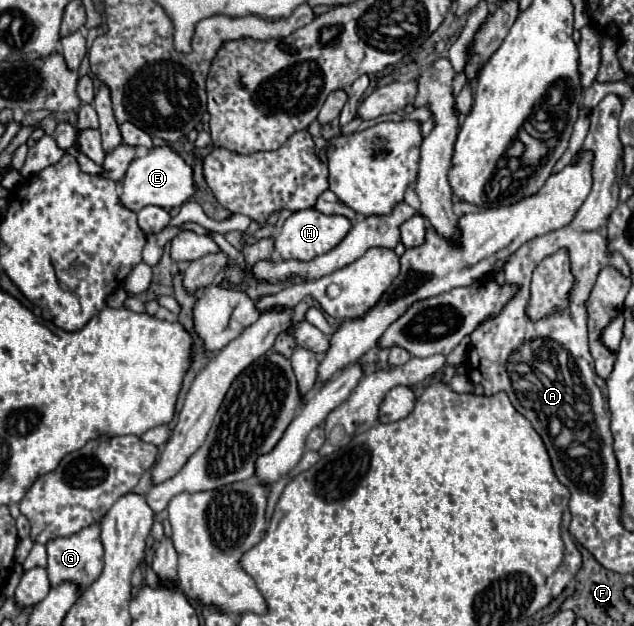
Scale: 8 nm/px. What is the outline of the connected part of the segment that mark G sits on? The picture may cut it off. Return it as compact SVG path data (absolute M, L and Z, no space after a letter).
M93 523L79 533L73 533L69 537L55 537L51 539L47 547L47 573L51 585L59 585L63 581L73 581L79 585L79 589L85 589L85 585L91 585L97 579L97 573L101 573L101 557L103 557L103 543L101 543L101 525Z

